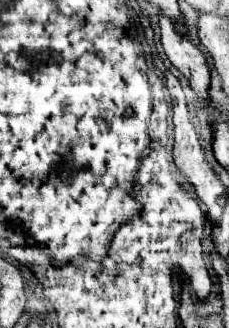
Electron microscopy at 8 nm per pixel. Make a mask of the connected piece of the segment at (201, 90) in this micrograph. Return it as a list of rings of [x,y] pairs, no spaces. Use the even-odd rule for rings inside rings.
[[[161,17],[161,43],[165,49],[165,55],[169,57],[171,65],[177,67],[187,79],[189,87],[201,101],[209,101],[209,67],[207,59],[199,45],[195,45],[189,35],[181,37],[171,21]]]

